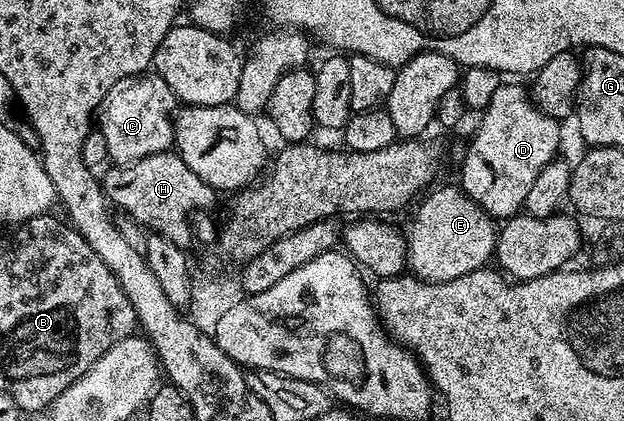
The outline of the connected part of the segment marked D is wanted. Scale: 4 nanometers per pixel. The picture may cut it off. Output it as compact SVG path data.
M504 81L500 89L496 89L492 102L481 112L479 119L482 120L478 123L478 132L475 133L474 140L471 141L470 148L462 159L462 180L460 180L462 190L468 198L476 201L476 205L483 207L498 221L511 219L525 208L528 189L536 185L540 169L544 169L544 165L551 163L559 154L558 146L562 143L563 124L545 115L534 103L529 90L518 83L521 82Z

